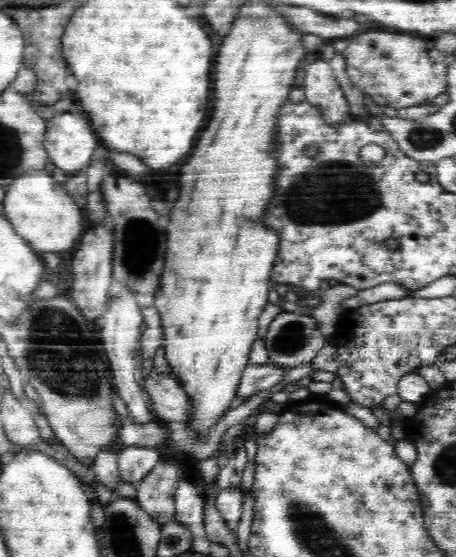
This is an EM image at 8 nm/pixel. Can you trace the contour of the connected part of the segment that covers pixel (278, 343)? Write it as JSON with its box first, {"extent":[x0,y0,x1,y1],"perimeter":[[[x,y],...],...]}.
{"extent":[264,311,327,370],"perimeter":[[[286,311],[271,322],[264,342],[269,362],[285,370],[309,364],[327,345],[314,318]]]}

